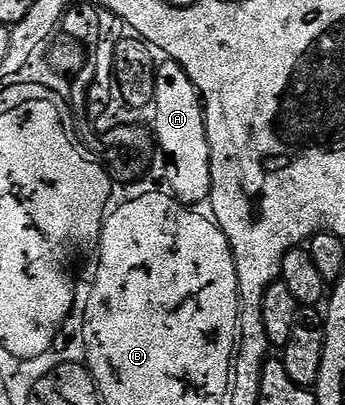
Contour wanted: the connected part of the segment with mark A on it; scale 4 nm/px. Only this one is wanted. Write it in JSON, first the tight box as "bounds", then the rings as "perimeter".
{"bounds":[145,63,211,210],"perimeter":[[[164,63],[164,76],[157,70],[151,72],[153,88],[151,96],[145,102],[147,114],[157,120],[155,138],[163,142],[161,158],[161,176],[168,182],[161,182],[161,189],[166,189],[173,198],[185,200],[189,207],[199,210],[208,203],[211,195],[211,155],[207,141],[207,127],[203,117],[203,102],[199,91],[185,74],[180,64]]]}

